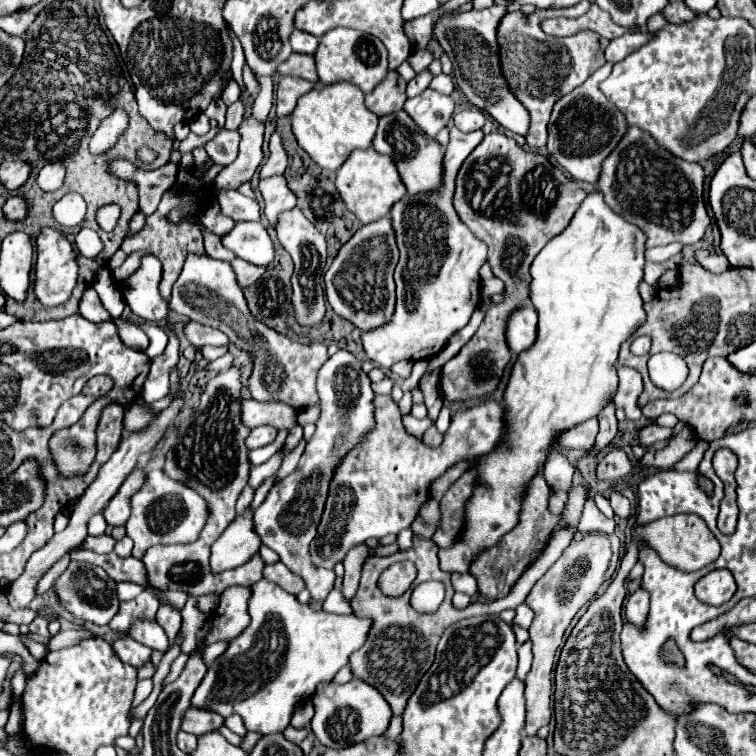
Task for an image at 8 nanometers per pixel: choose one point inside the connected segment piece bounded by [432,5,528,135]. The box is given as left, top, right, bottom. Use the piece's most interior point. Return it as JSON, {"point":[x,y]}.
{"point":[469,38]}

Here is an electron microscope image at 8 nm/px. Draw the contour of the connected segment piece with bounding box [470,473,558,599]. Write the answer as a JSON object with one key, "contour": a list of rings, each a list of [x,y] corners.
{"contour":[[[538,473],[530,487],[528,487],[528,495],[522,501],[522,511],[520,511],[520,521],[516,525],[516,529],[512,529],[512,533],[508,533],[500,545],[494,545],[492,549],[484,551],[478,561],[472,563],[470,573],[478,579],[478,589],[480,595],[486,599],[500,599],[506,597],[510,587],[518,581],[518,577],[524,573],[524,569],[536,559],[536,555],[540,553],[540,549],[544,547],[544,543],[548,541],[550,533],[554,531],[554,527],[558,525],[558,515],[550,515],[548,513],[548,485],[542,479],[542,473]]]}

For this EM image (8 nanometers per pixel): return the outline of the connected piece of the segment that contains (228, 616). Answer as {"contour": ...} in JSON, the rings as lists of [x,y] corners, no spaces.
{"contour":[[[232,585],[220,595],[220,603],[210,617],[212,629],[210,629],[208,637],[200,643],[200,647],[210,645],[220,639],[232,641],[248,627],[248,623],[250,623],[250,615],[246,609],[248,597],[250,597],[250,589],[240,587],[240,585]]]}

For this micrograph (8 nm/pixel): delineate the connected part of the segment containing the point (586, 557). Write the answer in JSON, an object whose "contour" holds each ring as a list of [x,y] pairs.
{"contour":[[[576,531],[572,537],[572,543],[560,559],[548,569],[548,573],[542,575],[542,579],[536,581],[532,591],[526,597],[526,605],[536,613],[528,633],[532,641],[532,669],[526,677],[526,735],[536,735],[536,731],[550,723],[552,717],[552,667],[556,663],[556,653],[562,645],[562,635],[566,627],[570,625],[572,617],[578,613],[578,609],[588,603],[600,585],[606,581],[606,571],[610,569],[612,555],[618,551],[620,541],[614,535],[604,533],[582,533]]]}

